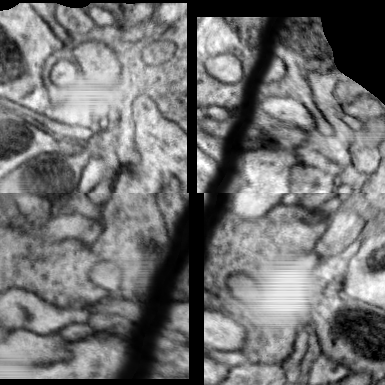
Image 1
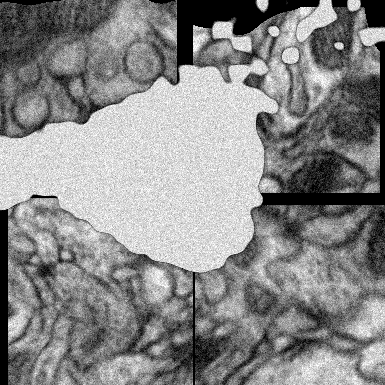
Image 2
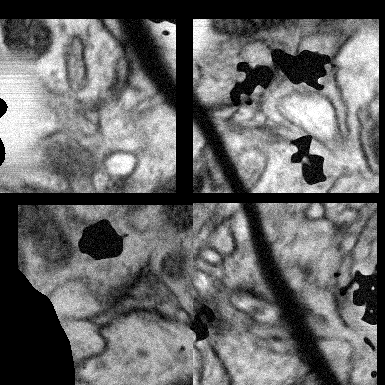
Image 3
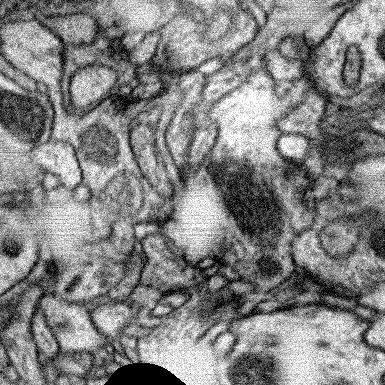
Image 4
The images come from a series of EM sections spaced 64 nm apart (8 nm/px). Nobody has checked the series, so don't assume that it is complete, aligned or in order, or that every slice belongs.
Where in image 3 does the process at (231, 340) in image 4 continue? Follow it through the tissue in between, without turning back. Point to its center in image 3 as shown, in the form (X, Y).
(193, 355)

